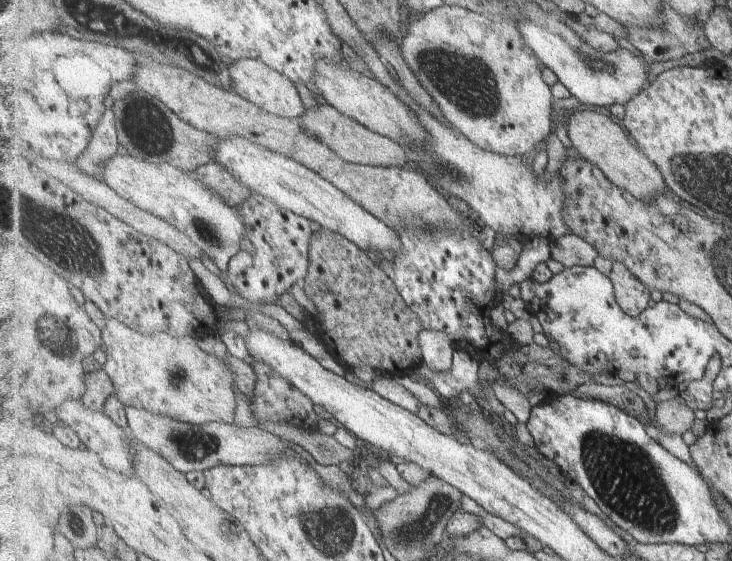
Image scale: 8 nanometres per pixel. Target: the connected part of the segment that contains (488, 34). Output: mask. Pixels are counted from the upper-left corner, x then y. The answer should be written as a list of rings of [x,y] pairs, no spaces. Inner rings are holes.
[[[443,5],[410,28],[400,44],[403,58],[421,85],[441,107],[448,122],[486,151],[502,155],[533,154],[552,132],[554,94],[542,76],[541,61],[512,23],[500,23],[468,7]]]

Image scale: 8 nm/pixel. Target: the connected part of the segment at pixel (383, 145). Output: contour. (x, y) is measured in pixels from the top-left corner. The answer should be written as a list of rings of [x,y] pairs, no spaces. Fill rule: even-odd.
[[[322,100],[322,104],[314,110],[307,110],[302,116],[303,126],[316,137],[320,138],[323,144],[343,160],[360,165],[387,165],[387,166],[409,166],[410,158],[407,150],[404,151],[402,145],[392,138],[385,137],[367,128],[354,118],[347,116],[337,110],[330,103]]]

